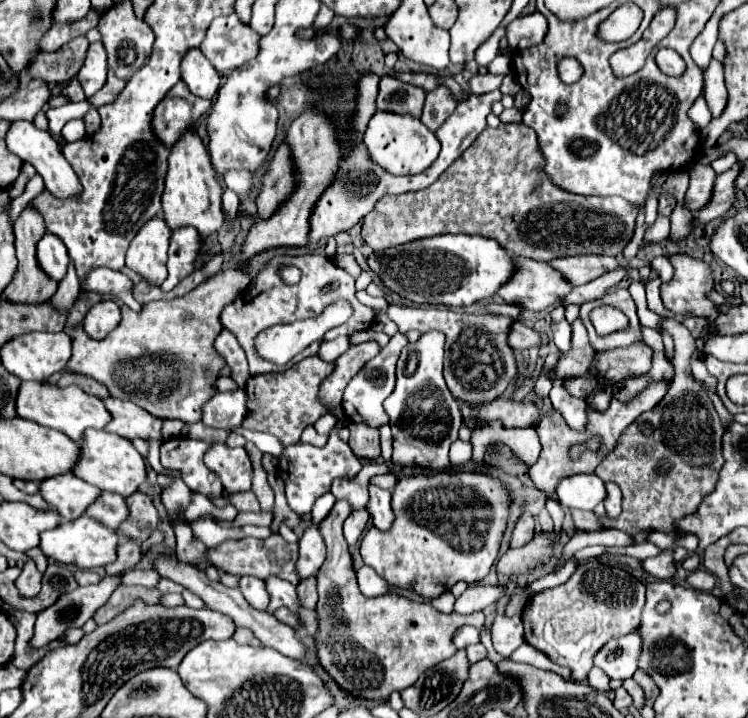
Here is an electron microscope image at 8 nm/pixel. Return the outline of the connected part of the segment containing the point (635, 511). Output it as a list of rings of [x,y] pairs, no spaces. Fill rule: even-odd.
[[[664,319],[664,329],[674,337],[674,381],[664,395],[664,399],[652,409],[642,413],[632,425],[626,427],[626,431],[620,435],[616,449],[598,465],[596,475],[602,481],[614,481],[620,485],[624,499],[622,499],[622,515],[616,521],[610,521],[607,516],[599,518],[602,525],[616,527],[620,531],[626,531],[630,535],[638,531],[676,531],[674,523],[678,519],[684,519],[686,515],[692,515],[698,511],[702,499],[714,491],[718,483],[718,473],[722,469],[722,435],[726,431],[724,423],[720,421],[708,393],[702,389],[702,385],[694,379],[690,371],[690,357],[696,351],[696,339],[692,333],[674,319]]]

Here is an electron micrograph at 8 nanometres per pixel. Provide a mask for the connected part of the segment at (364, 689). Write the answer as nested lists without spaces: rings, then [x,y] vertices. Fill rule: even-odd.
[[[336,501],[330,515],[320,523],[328,555],[318,571],[318,617],[320,631],[316,637],[318,659],[334,681],[366,699],[386,699],[392,691],[402,691],[430,667],[456,653],[452,635],[462,625],[484,625],[484,613],[458,615],[442,613],[430,605],[410,601],[400,595],[382,595],[368,599],[360,593],[352,557],[342,535],[342,523],[352,513],[350,503]]]

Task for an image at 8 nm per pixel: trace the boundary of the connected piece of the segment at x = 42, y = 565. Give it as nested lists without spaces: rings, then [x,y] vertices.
[[[32,548],[26,552],[27,556],[33,559],[40,572],[44,573],[48,567],[48,557],[38,548]]]

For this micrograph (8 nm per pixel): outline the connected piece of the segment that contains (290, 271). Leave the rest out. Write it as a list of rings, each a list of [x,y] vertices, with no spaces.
[[[282,265],[280,269],[278,269],[278,275],[282,277],[282,281],[284,283],[290,283],[290,285],[294,285],[294,283],[298,283],[300,281],[300,269],[298,267],[294,267],[294,265]]]

